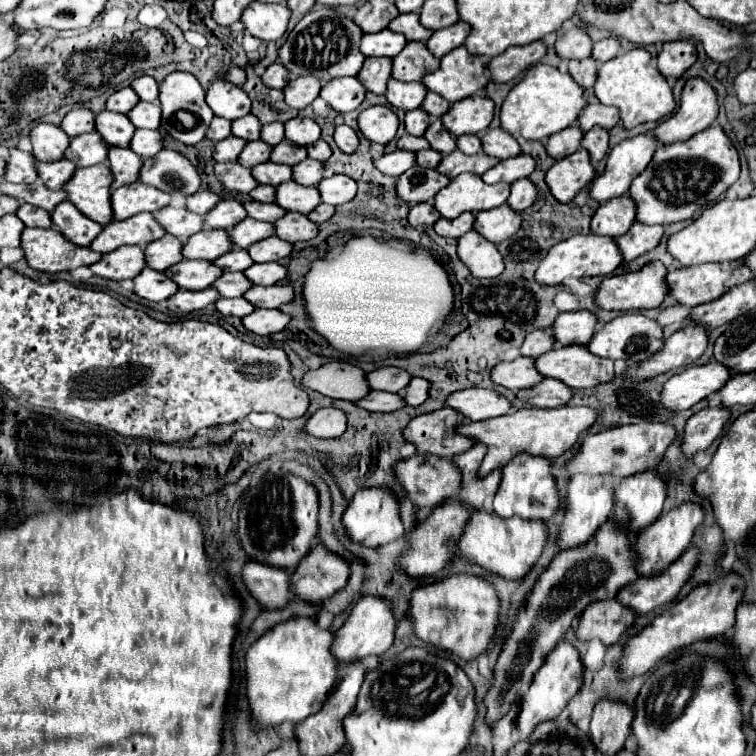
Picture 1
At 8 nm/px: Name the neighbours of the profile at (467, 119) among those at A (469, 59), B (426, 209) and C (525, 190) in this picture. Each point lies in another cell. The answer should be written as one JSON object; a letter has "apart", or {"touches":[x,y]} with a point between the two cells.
{"A":{"touches":[465,98]},"B":"apart","C":"apart"}

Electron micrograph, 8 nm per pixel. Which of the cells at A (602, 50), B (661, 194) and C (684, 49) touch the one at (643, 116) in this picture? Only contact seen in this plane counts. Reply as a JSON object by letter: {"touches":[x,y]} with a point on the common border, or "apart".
{"A":{"touches":[611,58]},"B":"apart","C":{"touches":[658,69]}}

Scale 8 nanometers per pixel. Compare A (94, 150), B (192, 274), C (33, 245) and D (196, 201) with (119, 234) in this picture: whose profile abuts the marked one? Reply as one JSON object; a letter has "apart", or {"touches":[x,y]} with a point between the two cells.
{"A":"apart","B":"apart","C":{"touches":[95,250]},"D":"apart"}

